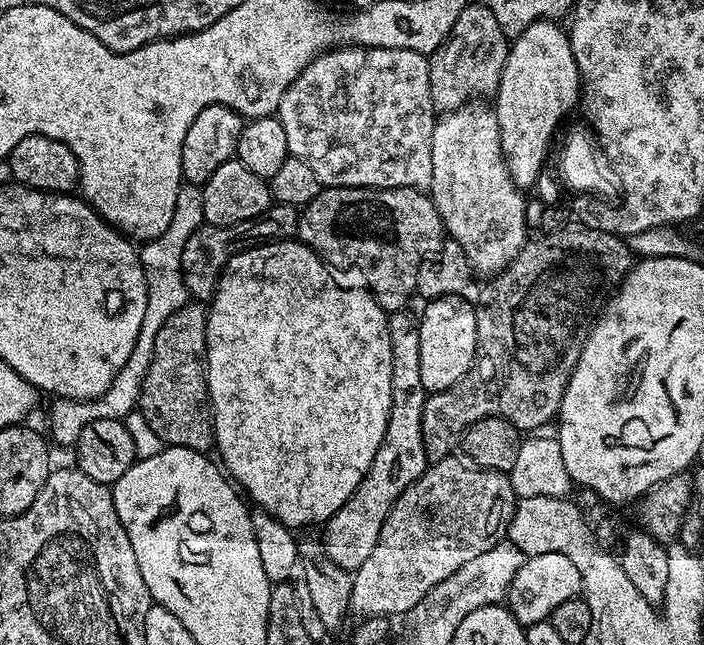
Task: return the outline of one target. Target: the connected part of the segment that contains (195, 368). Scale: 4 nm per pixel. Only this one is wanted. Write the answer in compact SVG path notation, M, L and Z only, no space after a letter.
M189 302L182 310L174 310L154 338L154 354L150 370L142 382L138 411L162 438L166 446L189 448L207 453L213 447L216 432L212 429L212 399L208 397L206 371L206 322L208 309L202 303Z

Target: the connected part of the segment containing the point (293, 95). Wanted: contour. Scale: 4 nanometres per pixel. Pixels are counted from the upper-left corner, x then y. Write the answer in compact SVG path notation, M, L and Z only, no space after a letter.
M345 46L315 56L282 94L278 118L286 130L291 155L302 158L314 170L324 188L432 187L434 126L438 119L430 98L428 56L405 48Z

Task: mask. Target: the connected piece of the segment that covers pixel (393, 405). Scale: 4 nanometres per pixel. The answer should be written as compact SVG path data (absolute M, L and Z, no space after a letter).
M411 307L399 308L388 313L390 346L392 347L392 373L390 374L390 418L386 422L386 434L370 470L362 478L358 490L323 525L324 552L338 566L355 570L370 558L374 546L378 546L378 534L382 534L382 522L386 514L398 502L402 490L406 490L421 476L430 463L426 446L422 446L422 406L425 390L420 372L420 317Z

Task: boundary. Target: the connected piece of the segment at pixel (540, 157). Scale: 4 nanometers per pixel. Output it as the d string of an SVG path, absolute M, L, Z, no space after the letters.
M536 20L511 41L506 66L502 70L500 88L494 97L494 111L498 118L504 161L510 170L510 178L521 190L531 190L536 179L545 171L544 159L547 158L548 147L556 136L556 127L563 122L564 115L575 104L577 107L582 96L580 71L574 62L572 43L568 40L568 32L560 29L560 26L554 20Z

